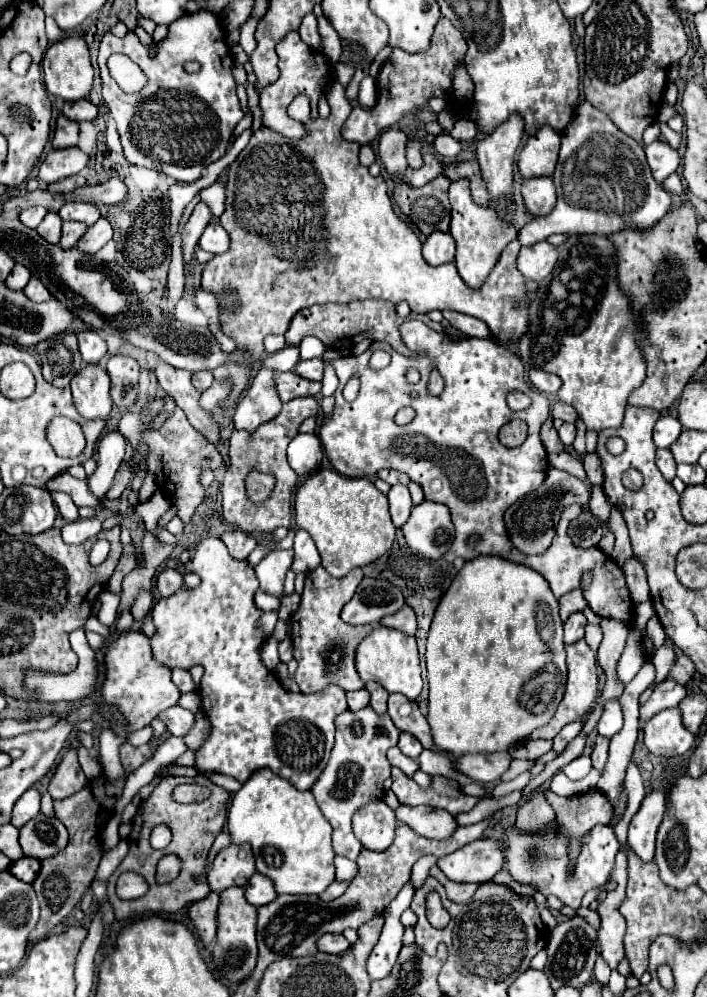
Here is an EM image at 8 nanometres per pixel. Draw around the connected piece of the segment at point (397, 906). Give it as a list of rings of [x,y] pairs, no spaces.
[[[407,883],[399,891],[399,895],[389,903],[389,907],[383,911],[385,925],[383,925],[381,937],[379,937],[373,953],[369,955],[369,961],[367,961],[367,971],[369,971],[371,979],[387,977],[397,961],[397,955],[403,947],[403,931],[405,931],[405,927],[401,923],[401,913],[409,907],[413,893],[415,893],[413,887]]]

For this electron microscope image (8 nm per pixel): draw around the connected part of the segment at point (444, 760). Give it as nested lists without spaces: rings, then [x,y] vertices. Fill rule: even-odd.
[[[423,751],[423,753],[419,755],[417,761],[421,763],[419,769],[425,771],[427,775],[437,775],[437,773],[439,773],[439,775],[445,775],[445,777],[451,777],[451,779],[459,781],[461,785],[469,785],[469,783],[473,783],[469,777],[465,777],[465,775],[453,771],[453,767],[451,767],[451,759],[449,759],[447,753]]]

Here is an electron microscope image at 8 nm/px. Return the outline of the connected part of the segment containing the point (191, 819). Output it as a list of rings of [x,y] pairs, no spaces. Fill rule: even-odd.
[[[197,775],[195,779],[189,779],[189,777],[167,777],[161,785],[157,785],[157,789],[151,793],[151,797],[147,801],[141,803],[137,815],[133,817],[133,831],[127,837],[127,843],[129,843],[127,857],[121,861],[121,865],[115,869],[115,873],[107,881],[107,895],[109,895],[109,901],[113,905],[115,917],[119,921],[121,919],[131,919],[131,917],[141,917],[141,915],[147,915],[147,913],[177,913],[177,911],[189,907],[191,903],[195,903],[195,901],[199,901],[199,899],[209,895],[211,889],[207,887],[207,881],[205,881],[207,857],[209,857],[209,849],[211,849],[215,837],[219,835],[219,831],[225,825],[229,801],[231,801],[231,793],[225,791],[223,787],[213,785],[205,775]],[[187,781],[193,781],[197,785],[207,787],[211,791],[211,795],[205,801],[201,801],[201,803],[189,803],[189,805],[177,803],[173,799],[173,789],[177,785],[181,785],[181,783],[187,783]],[[159,823],[167,823],[169,825],[169,829],[173,833],[173,839],[171,839],[171,843],[165,849],[155,851],[149,845],[149,835],[151,835],[153,827],[159,825]],[[165,853],[179,855],[179,859],[183,863],[183,869],[181,869],[181,875],[175,881],[171,881],[167,885],[159,885],[155,881],[155,867],[157,867],[157,861]],[[125,871],[133,871],[133,873],[143,875],[143,879],[149,883],[147,895],[143,895],[139,899],[133,899],[133,901],[121,901],[115,895],[115,881]]]

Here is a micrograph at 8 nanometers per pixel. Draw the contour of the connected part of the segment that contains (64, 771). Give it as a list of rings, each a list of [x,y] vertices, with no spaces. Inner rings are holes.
[[[69,749],[63,755],[59,767],[55,769],[55,773],[51,777],[49,793],[57,801],[57,799],[65,799],[65,797],[81,791],[85,785],[87,785],[87,777],[77,763],[77,751]]]

